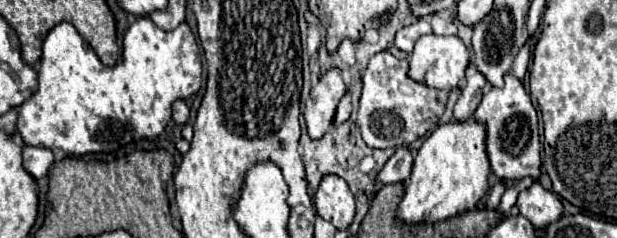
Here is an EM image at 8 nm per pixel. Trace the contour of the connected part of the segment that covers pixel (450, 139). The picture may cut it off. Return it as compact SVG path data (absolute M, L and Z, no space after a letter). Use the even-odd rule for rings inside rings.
M473 118L465 122L447 122L419 148L413 172L405 184L405 196L399 204L397 216L405 222L439 222L459 212L471 210L489 190L491 166L485 150L487 126Z

